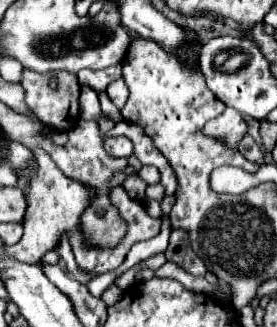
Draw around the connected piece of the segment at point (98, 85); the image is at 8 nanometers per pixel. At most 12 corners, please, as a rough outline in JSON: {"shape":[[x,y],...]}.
{"shape":[[121,64],[77,72],[81,84],[105,90],[121,78]]}

